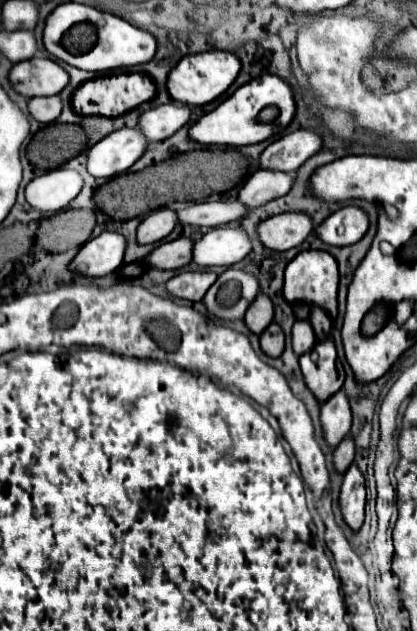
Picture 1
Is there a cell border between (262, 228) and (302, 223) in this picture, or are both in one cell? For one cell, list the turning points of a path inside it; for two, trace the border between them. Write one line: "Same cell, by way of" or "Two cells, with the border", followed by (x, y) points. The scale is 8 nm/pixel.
Same cell, by way of (282, 225)

